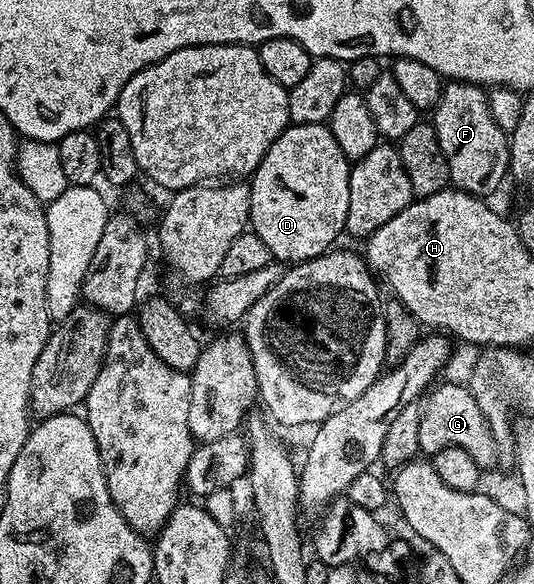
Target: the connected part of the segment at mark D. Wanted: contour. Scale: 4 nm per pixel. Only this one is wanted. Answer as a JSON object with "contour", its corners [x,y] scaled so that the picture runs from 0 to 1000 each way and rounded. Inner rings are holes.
{"contour":[[[545,211],[528,224],[522,238],[515,238],[515,245],[507,245],[507,252],[500,252],[500,265],[493,265],[485,286],[472,296],[470,308],[464,312],[466,339],[470,341],[466,385],[470,387],[470,397],[485,409],[493,409],[506,442],[517,443],[526,450],[579,447],[584,440],[594,440],[601,433],[618,432],[618,428],[625,425],[627,414],[624,414],[624,411],[627,411],[631,404],[640,404],[640,401],[646,399],[650,348],[657,348],[657,320],[654,318],[655,288],[657,277],[646,271],[642,259],[635,259],[635,245],[627,245],[627,231],[620,231],[616,216],[609,211],[599,214],[551,214]]]}

